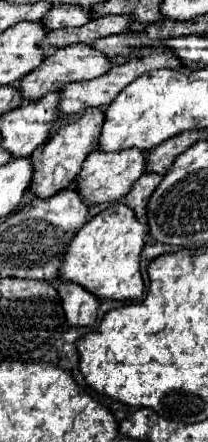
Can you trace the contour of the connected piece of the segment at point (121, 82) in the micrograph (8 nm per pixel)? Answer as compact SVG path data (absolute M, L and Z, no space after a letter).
M150 54L150 56L144 56L144 58L134 58L134 60L130 60L130 62L122 64L122 66L110 68L110 72L106 72L104 76L98 76L94 80L66 84L66 88L62 88L62 100L60 100L58 108L62 108L62 114L74 114L74 112L80 112L80 110L84 110L88 106L108 106L122 92L122 88L128 86L138 76L142 76L142 74L146 74L150 70L160 70L160 68L180 70L182 66L184 66L182 60L178 60L172 54Z

